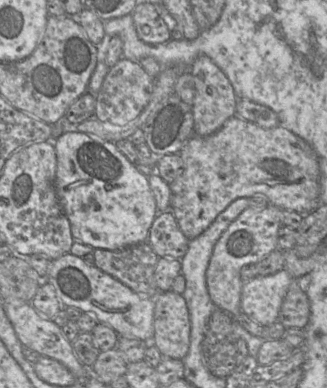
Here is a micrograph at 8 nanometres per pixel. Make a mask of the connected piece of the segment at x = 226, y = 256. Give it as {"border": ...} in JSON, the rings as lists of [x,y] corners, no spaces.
{"border":[[[269,204],[266,207],[247,207],[224,231],[214,246],[206,271],[206,283],[214,304],[237,316],[241,310],[241,292],[244,281],[240,270],[245,265],[256,264],[278,249],[278,231],[282,224],[283,209]]]}

